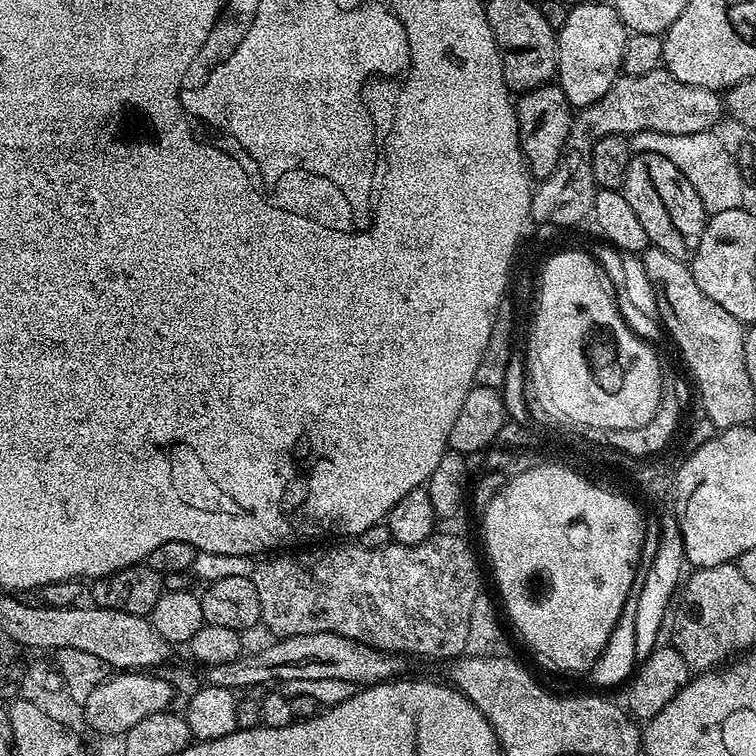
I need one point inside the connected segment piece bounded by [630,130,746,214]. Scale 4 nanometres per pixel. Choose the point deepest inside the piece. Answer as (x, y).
(709, 165)

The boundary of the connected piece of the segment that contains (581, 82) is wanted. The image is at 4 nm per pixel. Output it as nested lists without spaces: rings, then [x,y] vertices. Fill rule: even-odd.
[[[573,3],[569,7],[566,26],[558,29],[556,37],[556,76],[573,109],[590,107],[614,86],[615,80],[622,75],[629,35],[611,3]]]

